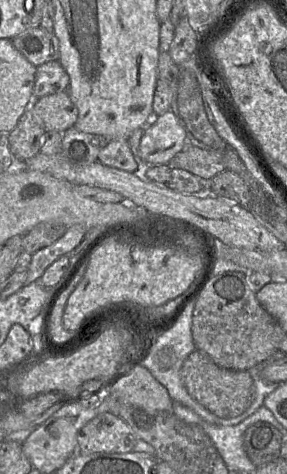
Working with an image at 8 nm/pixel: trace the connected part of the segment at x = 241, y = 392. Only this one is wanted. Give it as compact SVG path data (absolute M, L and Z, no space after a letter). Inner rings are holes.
M197 349L185 359L180 376L185 388L198 403L201 403L193 404L193 407L205 418L213 421L210 422L213 425L223 426L223 418L242 414L252 404L255 397L254 381L247 370L236 371L223 368Z

